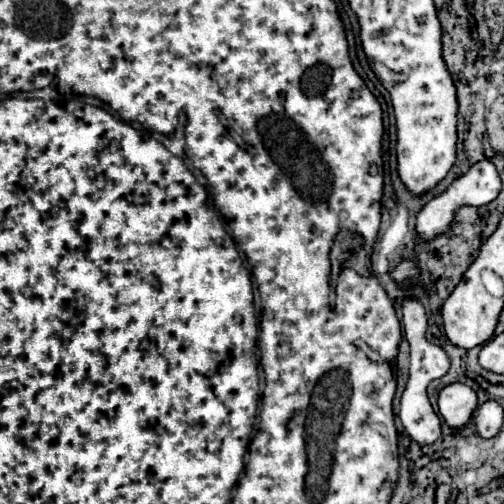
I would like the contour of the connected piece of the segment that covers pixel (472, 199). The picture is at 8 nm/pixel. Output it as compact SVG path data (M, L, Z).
M482 160L482 162L476 162L464 176L460 176L446 192L442 192L440 196L436 196L434 200L430 200L418 214L418 220L416 220L416 232L422 240L430 240L442 232L448 232L450 224L452 224L452 218L454 218L454 212L464 206L464 204L470 204L470 206L484 206L488 202L492 202L498 192L500 192L500 176L498 176L498 170L494 168L492 162L488 160Z

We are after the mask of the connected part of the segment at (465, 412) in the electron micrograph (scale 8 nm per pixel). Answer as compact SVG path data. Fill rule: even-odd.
M460 382L446 386L438 396L438 414L452 432L466 428L476 406L476 392Z

